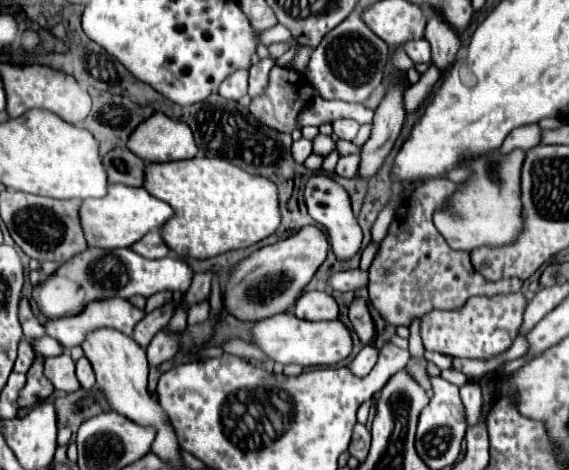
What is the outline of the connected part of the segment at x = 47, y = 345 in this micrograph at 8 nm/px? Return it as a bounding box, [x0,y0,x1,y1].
[31,338,65,356]

